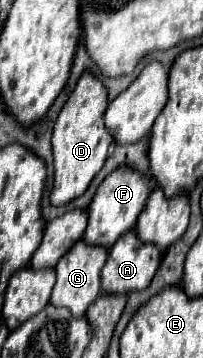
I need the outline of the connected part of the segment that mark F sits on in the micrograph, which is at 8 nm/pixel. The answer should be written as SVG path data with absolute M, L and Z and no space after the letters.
M119 167L113 173L109 173L103 179L103 183L97 187L97 193L87 209L89 223L87 223L83 241L87 245L109 249L125 231L131 231L135 227L137 217L143 211L147 197L149 197L149 185L139 171L131 167Z

